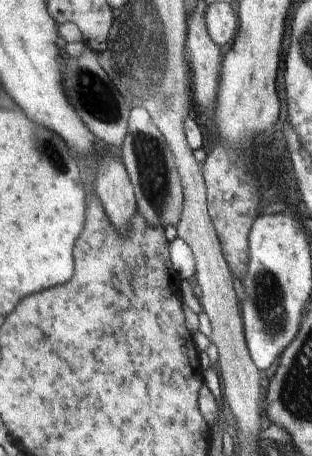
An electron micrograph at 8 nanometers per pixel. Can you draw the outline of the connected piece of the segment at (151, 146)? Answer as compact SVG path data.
M139 106L129 110L129 122L127 122L127 134L121 144L121 164L127 172L129 184L133 188L135 204L141 216L145 216L149 226L175 226L181 214L181 202L183 202L183 188L179 182L179 174L173 162L173 156L159 134L159 130L153 126L149 114Z

